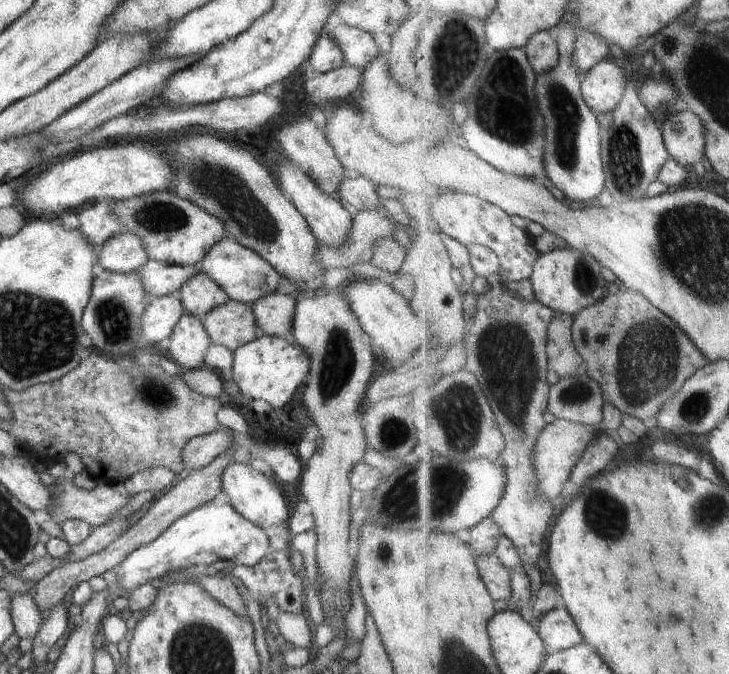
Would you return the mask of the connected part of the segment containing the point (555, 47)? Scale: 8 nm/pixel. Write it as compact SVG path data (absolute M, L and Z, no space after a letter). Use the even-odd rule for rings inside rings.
M538 32L526 48L528 59L537 74L548 72L560 62L560 46L552 32Z

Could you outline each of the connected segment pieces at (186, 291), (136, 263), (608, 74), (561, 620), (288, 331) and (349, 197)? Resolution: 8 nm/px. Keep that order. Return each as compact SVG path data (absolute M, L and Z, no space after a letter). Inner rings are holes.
M200 272L192 276L176 293L186 313L196 317L208 314L212 308L228 302L228 296L213 280Z
M122 232L113 236L100 248L96 247L98 263L108 272L140 272L148 262L142 240L132 232Z
M618 56L599 62L583 78L583 94L596 114L616 112L625 97L629 83L616 60Z
M564 608L564 610L552 610L546 612L540 618L540 628L538 629L547 648L550 650L566 650L572 646L580 646L584 642L584 636L578 628L578 624L574 622L572 614Z
M274 292L253 302L251 308L261 333L291 340L295 296Z
M347 176L338 186L338 201L351 211L376 210L382 202L376 188L367 178Z

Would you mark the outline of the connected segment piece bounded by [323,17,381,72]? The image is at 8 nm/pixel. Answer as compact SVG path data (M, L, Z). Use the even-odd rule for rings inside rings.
M330 17L323 32L328 32L330 38L334 40L335 46L342 50L344 60L350 66L361 69L362 72L378 54L381 54L381 49L376 44L372 34L335 20L334 17Z

